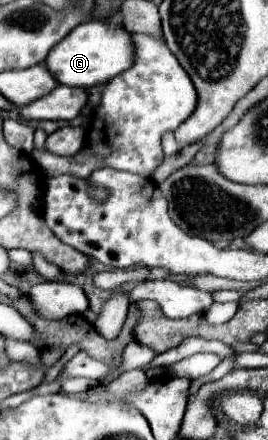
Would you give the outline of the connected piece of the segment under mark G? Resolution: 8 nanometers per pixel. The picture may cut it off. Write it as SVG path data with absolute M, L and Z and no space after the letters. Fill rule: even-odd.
M88 20L78 24L54 50L50 50L50 58L46 58L44 66L56 78L58 84L66 84L72 88L92 88L96 84L106 84L110 78L118 76L132 66L132 42L130 32L124 28L116 28L104 20Z

